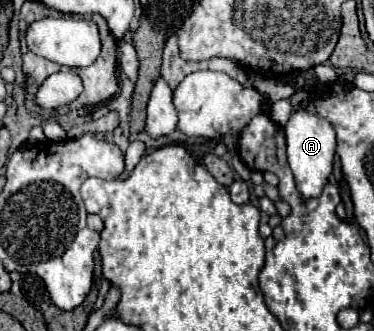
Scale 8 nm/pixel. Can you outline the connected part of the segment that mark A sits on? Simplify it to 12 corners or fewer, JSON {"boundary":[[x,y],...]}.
{"boundary":[[298,109],[286,131],[288,165],[304,199],[332,173],[336,135]]}

